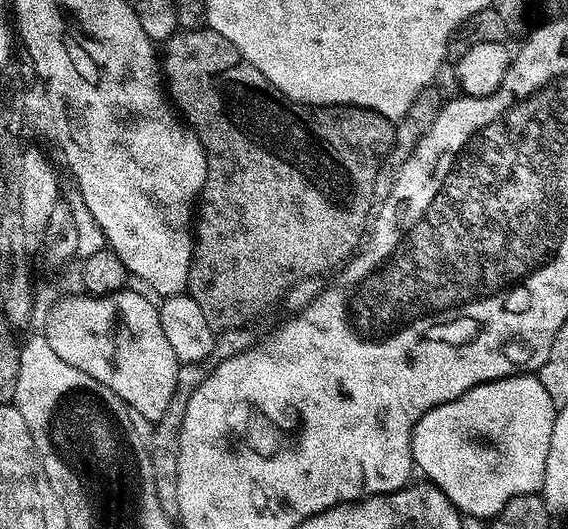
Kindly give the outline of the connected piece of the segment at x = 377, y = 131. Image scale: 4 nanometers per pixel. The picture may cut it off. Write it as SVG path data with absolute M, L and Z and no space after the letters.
M209 28L179 29L165 42L165 49L167 58L164 56L161 61L165 88L182 120L186 122L191 132L199 137L207 156L207 182L203 184L201 200L197 205L197 224L193 229L193 256L187 276L186 292L195 300L197 307L201 307L201 312L204 313L211 329L216 331L242 329L250 326L249 323L254 317L259 317L266 309L273 308L286 295L287 289L309 280L310 277L319 277L322 273L337 268L339 264L340 268L360 248L359 240L362 237L364 240L373 217L373 206L376 204L375 184L379 181L379 168L387 156L389 158L392 156L396 146L396 126L371 109L356 109L354 106L308 107L300 105L297 101L287 100L281 91L273 87L273 83L269 83L269 79L265 79L265 75L261 75L261 71L257 71L257 67L240 59L239 52L226 39Z

